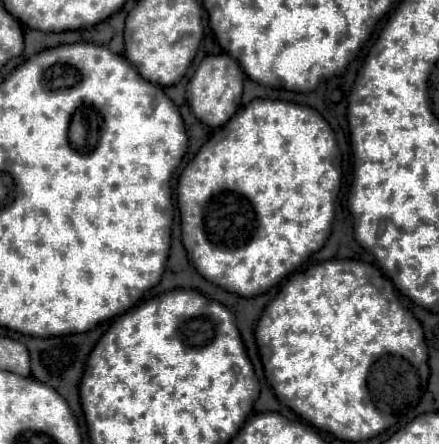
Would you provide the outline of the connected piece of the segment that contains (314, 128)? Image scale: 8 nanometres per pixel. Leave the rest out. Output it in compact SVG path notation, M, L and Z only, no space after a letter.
M255 99L241 111L237 111L225 127L221 127L213 139L209 139L195 155L195 159L189 163L189 167L183 171L177 187L177 203L181 211L181 231L183 231L183 245L187 249L187 255L195 263L197 271L211 283L237 293L241 297L255 297L261 293L267 293L271 287L275 287L283 277L293 273L311 253L319 251L325 241L329 239L331 233L331 221L335 215L335 197L339 193L339 179L341 173L335 167L335 157L337 157L337 141L333 135L331 125L311 107L305 105L295 105L287 101L269 101L269 99Z

